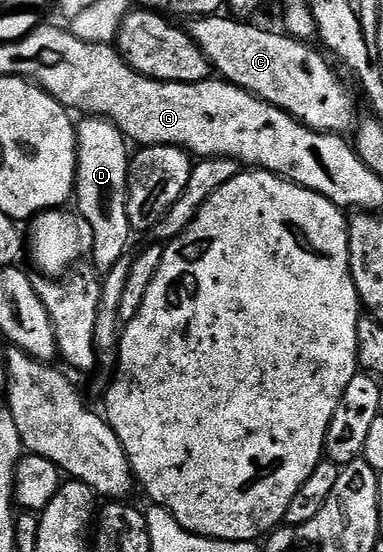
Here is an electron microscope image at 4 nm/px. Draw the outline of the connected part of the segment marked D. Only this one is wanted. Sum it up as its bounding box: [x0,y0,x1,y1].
[74,115,134,273]

